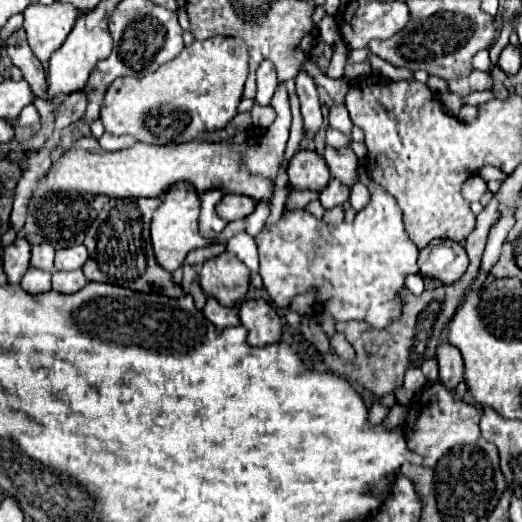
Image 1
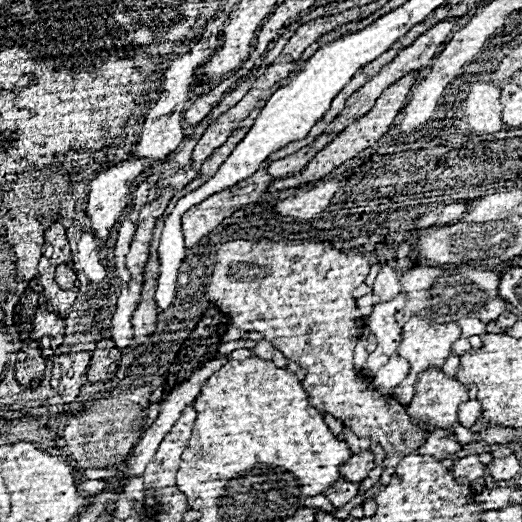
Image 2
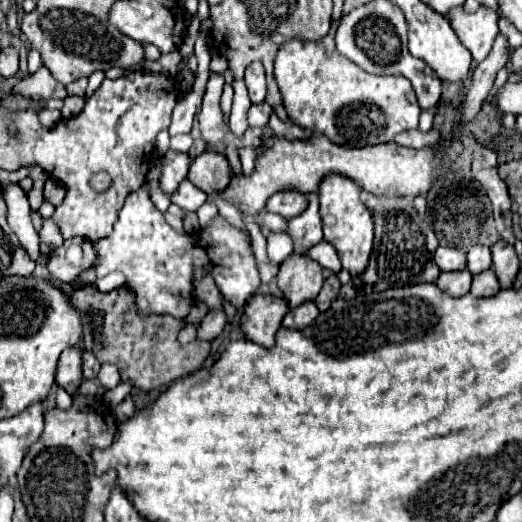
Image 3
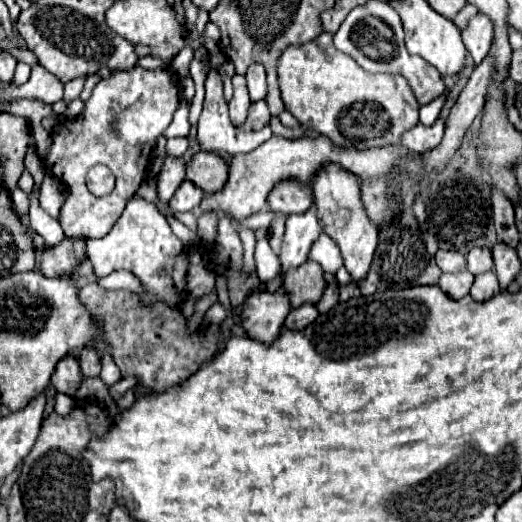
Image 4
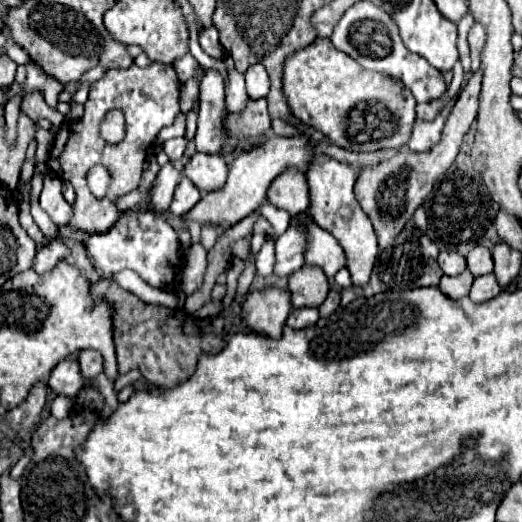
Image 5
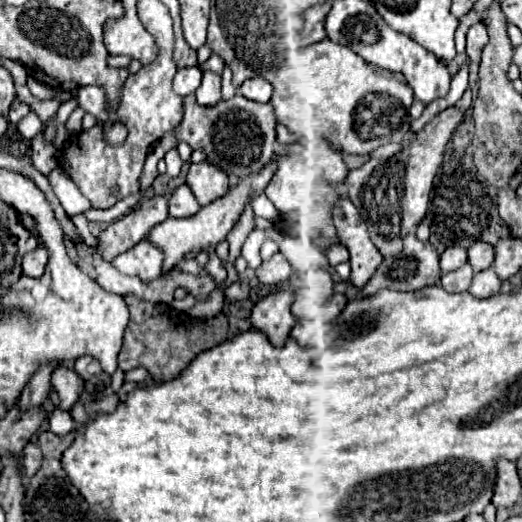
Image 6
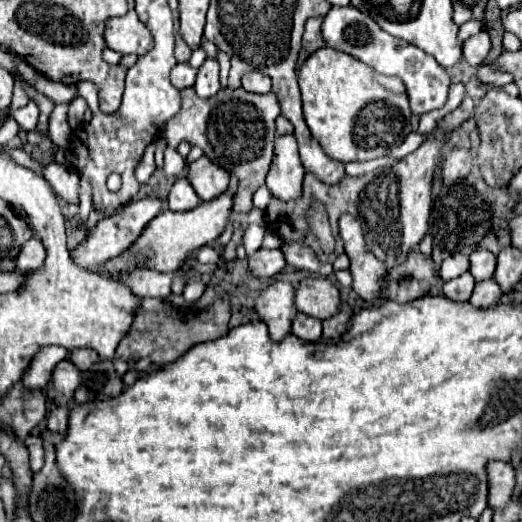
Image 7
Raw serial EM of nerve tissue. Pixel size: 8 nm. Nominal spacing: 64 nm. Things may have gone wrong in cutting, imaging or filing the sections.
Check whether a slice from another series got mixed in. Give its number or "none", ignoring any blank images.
2

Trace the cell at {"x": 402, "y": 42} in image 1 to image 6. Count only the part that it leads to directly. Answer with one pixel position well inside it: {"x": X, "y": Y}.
{"x": 60, "y": 42}

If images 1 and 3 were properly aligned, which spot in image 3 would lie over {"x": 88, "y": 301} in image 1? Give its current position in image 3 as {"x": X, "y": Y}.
{"x": 433, "y": 301}

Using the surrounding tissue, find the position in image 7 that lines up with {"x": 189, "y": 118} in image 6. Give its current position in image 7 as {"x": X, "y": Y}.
{"x": 189, "y": 111}

